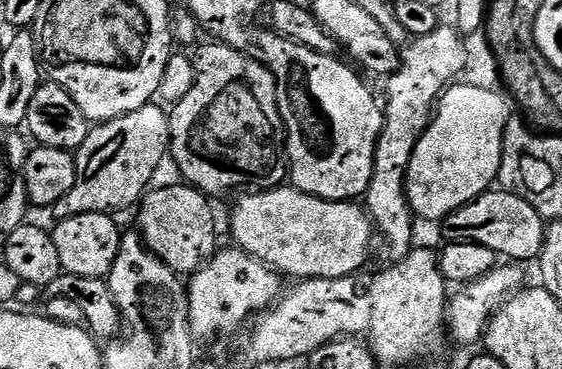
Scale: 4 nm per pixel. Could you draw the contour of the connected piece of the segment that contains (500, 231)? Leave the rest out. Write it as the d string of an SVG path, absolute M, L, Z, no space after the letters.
M502 189L485 191L478 199L472 199L443 220L446 240L487 245L487 249L491 249L498 257L505 258L506 255L509 261L536 260L543 249L546 226L546 220L527 201L523 201L523 197Z

